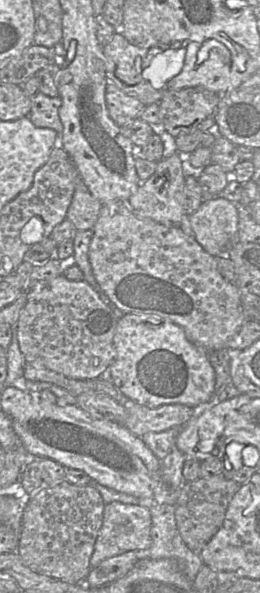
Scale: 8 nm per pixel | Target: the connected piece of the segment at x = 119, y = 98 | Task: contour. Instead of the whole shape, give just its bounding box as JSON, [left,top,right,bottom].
[106,83,145,127]

